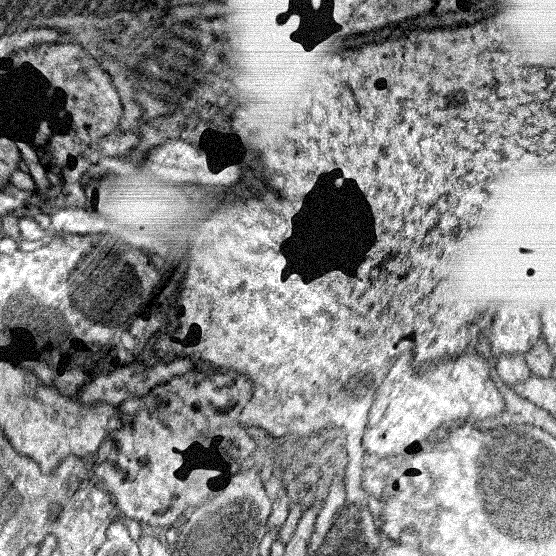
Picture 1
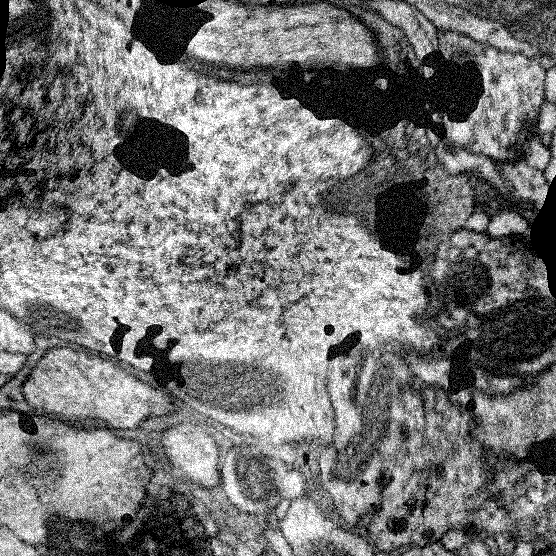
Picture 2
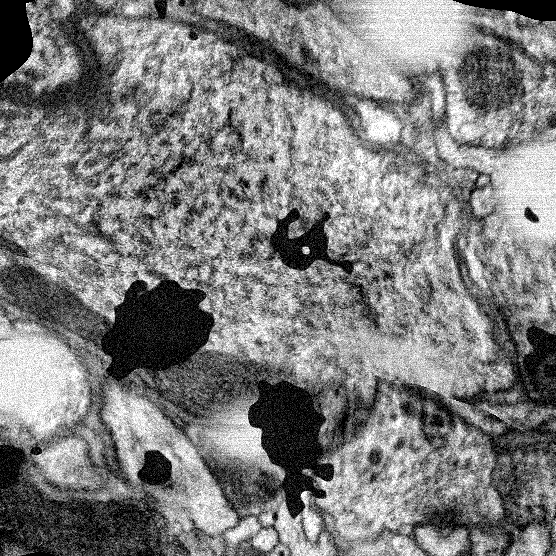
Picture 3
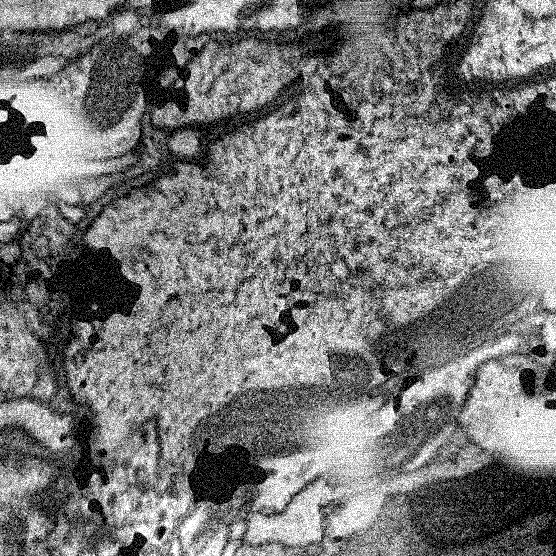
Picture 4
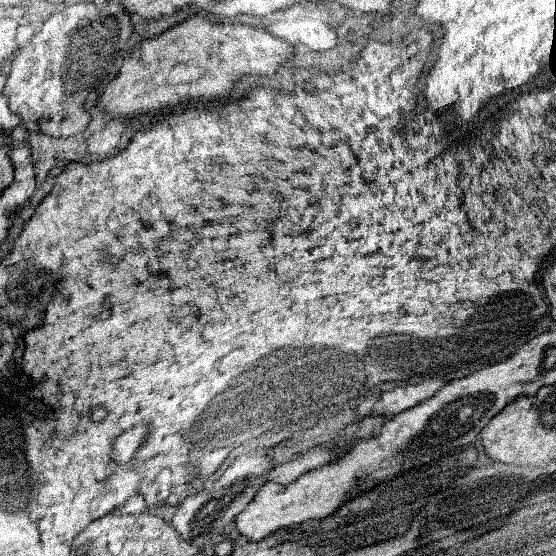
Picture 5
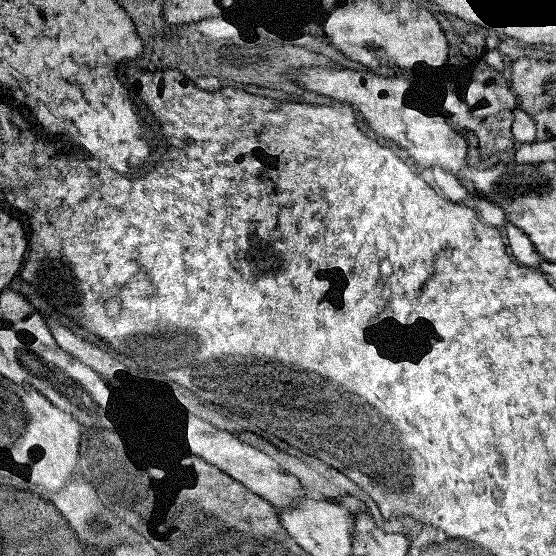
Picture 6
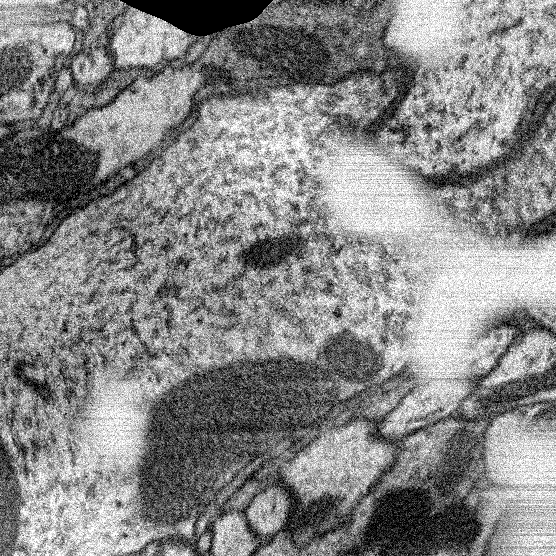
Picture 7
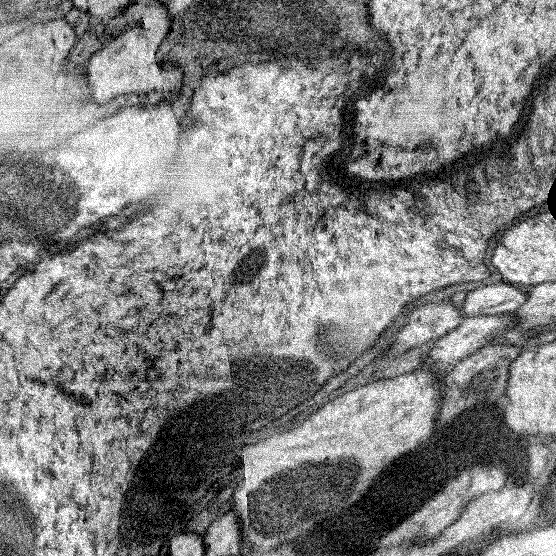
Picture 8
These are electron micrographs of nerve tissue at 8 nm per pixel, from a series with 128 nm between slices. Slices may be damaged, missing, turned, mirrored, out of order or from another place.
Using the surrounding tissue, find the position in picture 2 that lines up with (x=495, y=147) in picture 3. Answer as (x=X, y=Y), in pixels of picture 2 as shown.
(x=484, y=159)

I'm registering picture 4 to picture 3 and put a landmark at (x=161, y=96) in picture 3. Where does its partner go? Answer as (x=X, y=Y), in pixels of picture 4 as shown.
(x=417, y=81)

